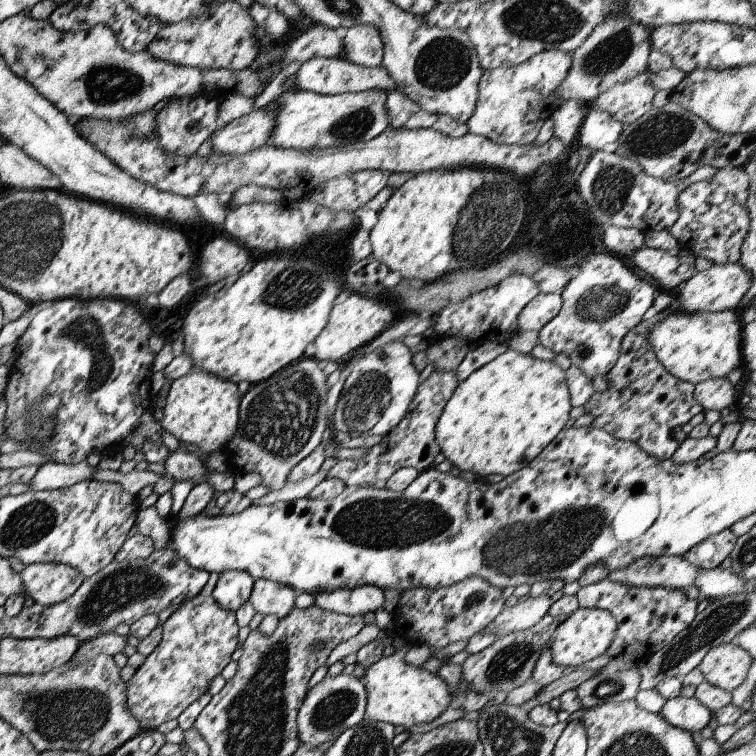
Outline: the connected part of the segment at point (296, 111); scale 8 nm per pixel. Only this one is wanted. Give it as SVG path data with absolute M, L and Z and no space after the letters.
M374 88L364 92L345 92L337 95L323 95L312 91L284 90L276 99L276 124L269 138L269 144L276 148L338 148L366 143L390 128L388 110L384 108L388 100L386 90Z

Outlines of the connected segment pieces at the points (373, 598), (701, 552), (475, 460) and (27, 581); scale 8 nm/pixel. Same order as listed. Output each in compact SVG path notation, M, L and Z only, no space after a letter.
M376 586L340 588L334 592L320 592L314 597L315 604L325 610L348 616L365 616L368 612L384 610L384 591Z
M730 529L714 534L683 554L684 560L701 569L718 568L730 556L737 537Z
M508 348L503 354L466 380L458 383L436 424L436 442L445 458L464 472L472 472L480 479L491 474L508 476L532 462L568 424L571 410L566 372L556 362L535 359Z
M34 563L25 566L21 575L26 592L42 606L64 602L85 579L80 570L64 563Z

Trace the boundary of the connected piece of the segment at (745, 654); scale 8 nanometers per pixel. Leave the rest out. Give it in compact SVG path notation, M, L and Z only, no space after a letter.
M726 643L713 646L700 662L699 668L710 684L732 692L746 680L752 661L751 654L742 646Z

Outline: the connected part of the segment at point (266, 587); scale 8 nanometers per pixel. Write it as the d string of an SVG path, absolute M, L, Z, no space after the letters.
M258 579L254 581L249 601L256 612L263 616L275 615L282 620L292 612L297 595L298 592L290 586Z

